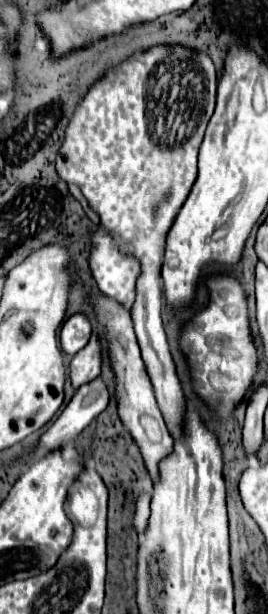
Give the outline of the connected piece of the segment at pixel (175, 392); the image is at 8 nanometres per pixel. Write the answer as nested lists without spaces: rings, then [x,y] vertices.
[[[152,46],[144,54],[132,54],[128,62],[122,62],[108,70],[84,96],[84,102],[76,108],[76,114],[68,120],[64,142],[56,154],[56,172],[62,180],[80,186],[90,208],[98,212],[100,224],[116,232],[124,242],[124,252],[140,260],[140,278],[136,284],[136,302],[132,304],[132,320],[142,350],[146,372],[154,386],[156,402],[166,420],[168,432],[174,440],[184,438],[186,426],[186,402],[176,376],[176,368],[168,350],[168,340],[162,328],[162,294],[160,294],[160,258],[166,234],[190,194],[196,180],[198,148],[204,138],[206,124],[214,112],[216,102],[216,68],[206,52],[198,52],[186,46]]]

